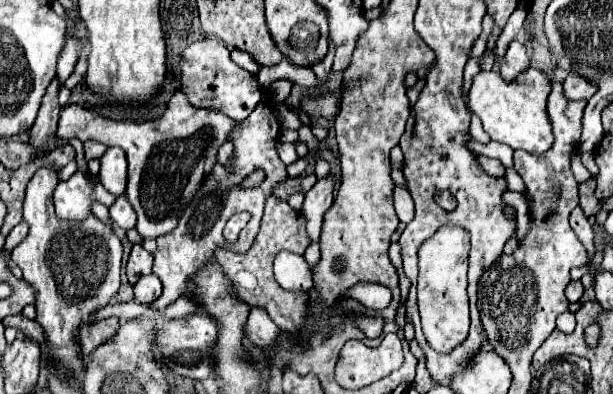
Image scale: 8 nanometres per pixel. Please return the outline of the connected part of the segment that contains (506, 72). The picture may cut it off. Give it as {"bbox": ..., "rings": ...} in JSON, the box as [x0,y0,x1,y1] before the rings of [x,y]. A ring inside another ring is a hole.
{"bbox":[496,41,530,81],"rings":[[[512,41],[508,45],[508,51],[506,51],[506,57],[502,61],[496,63],[498,69],[500,69],[500,75],[508,81],[514,81],[524,69],[530,67],[530,57],[524,49],[524,45],[520,41]]]}

